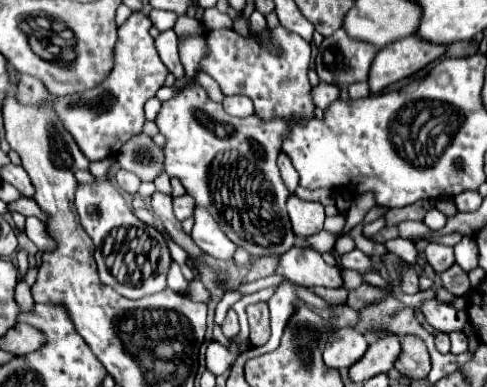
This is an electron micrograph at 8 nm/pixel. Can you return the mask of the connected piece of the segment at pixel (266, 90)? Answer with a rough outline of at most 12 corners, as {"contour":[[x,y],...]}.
{"contour":[[279,25],[207,31],[203,71],[263,121],[313,117],[311,45]]}

